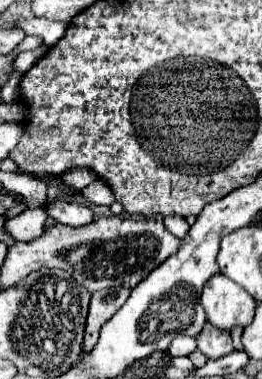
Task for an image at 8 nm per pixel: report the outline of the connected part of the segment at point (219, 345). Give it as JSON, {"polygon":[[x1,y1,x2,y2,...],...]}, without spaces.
{"polygon":[[211,323,203,327,203,331,195,337,199,343,199,351,207,355,209,359,219,359,233,351,233,343,229,337,229,331,219,331]]}

